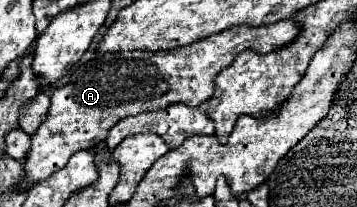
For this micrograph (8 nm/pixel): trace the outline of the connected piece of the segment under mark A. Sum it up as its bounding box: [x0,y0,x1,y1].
[20,19,298,191]

